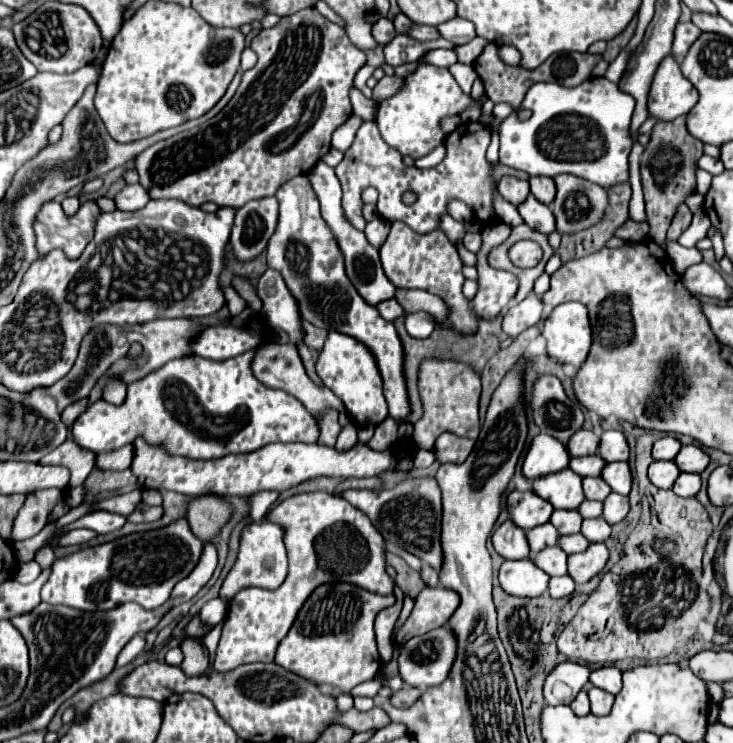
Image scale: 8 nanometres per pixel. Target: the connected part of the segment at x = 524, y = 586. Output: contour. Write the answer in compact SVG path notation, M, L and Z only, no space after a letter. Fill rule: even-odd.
M531 558L525 560L507 560L499 568L499 582L507 594L537 598L547 592L551 576L541 572Z

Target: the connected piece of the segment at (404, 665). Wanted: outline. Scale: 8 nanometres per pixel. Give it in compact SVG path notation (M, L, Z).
M441 626L405 642L403 652L399 656L399 674L405 680L405 684L427 690L447 680L455 658L457 658L457 636L449 626Z

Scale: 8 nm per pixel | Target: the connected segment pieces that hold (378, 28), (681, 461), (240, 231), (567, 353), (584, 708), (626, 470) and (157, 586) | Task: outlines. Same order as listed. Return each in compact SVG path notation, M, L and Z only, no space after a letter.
M379 18L375 24L373 24L373 38L377 40L377 44L385 46L387 42L391 42L393 38L397 36L395 28L393 28L393 22L389 18Z
M683 446L679 450L679 454L675 456L675 462L679 466L681 472L695 472L695 474L701 474L707 464L709 464L709 454L703 452L699 446Z
M275 196L253 200L241 206L235 214L231 230L231 248L239 262L255 260L273 236L279 220L279 202Z
M565 302L565 304L553 308L553 312L543 322L543 336L547 338L549 356L553 356L555 360L559 360L563 364L573 364L579 368L583 364L583 360L589 356L589 348L591 348L591 340L593 340L587 308L581 302Z
M581 690L581 692L579 692L579 696L571 702L571 708L573 708L573 712L575 712L577 716L587 716L587 714L591 712L591 708L589 708L589 698L587 698L587 690Z
M613 462L613 464L607 464L603 468L603 474L601 476L613 488L613 492L617 492L617 494L629 494L631 492L633 476L631 476L629 462Z
M185 520L161 530L131 534L107 544L89 546L53 562L51 576L41 590L41 600L85 612L113 610L125 602L135 602L145 610L153 610L161 606L169 598L173 586L195 568L201 548L203 540L191 532Z

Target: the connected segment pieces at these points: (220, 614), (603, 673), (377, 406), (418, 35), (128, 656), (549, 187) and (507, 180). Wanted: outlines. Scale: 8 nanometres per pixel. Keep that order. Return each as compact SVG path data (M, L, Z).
M215 598L215 600L209 600L203 608L201 608L201 620L205 622L205 624L219 624L223 618L225 618L225 606L223 606L223 602L219 600L219 598Z
M615 666L593 670L589 680L593 686L597 686L609 694L619 694L619 690L621 690L621 670L617 670Z
M329 332L325 346L317 360L317 374L323 384L331 388L345 404L351 420L365 428L369 424L377 426L387 418L387 400L383 394L383 378L377 368L377 360L369 348L353 336L345 336L341 332Z
M413 24L413 28L409 30L409 36L415 38L415 40L421 40L421 42L429 42L429 40L441 38L437 28L433 28L433 26L417 26L417 24Z
M137 634L135 638L131 638L127 642L127 646L121 650L121 654L117 658L117 666L127 666L135 656L139 656L143 652L143 646L145 646L145 638L141 634Z
M531 176L529 178L531 184L531 194L543 202L543 204L551 204L553 196L555 196L555 184L553 178L543 178L543 176Z
M505 176L505 178L501 178L501 182L497 186L497 192L507 202L517 206L517 204L521 204L521 200L525 200L529 196L529 184L525 180L519 180L519 178L513 178L513 176Z

